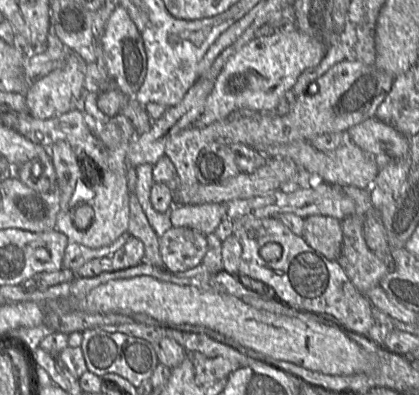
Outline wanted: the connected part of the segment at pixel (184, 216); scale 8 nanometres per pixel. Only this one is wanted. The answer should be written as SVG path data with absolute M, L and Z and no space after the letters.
M226 204L174 205L169 216L173 227L189 227L208 235L226 217Z

